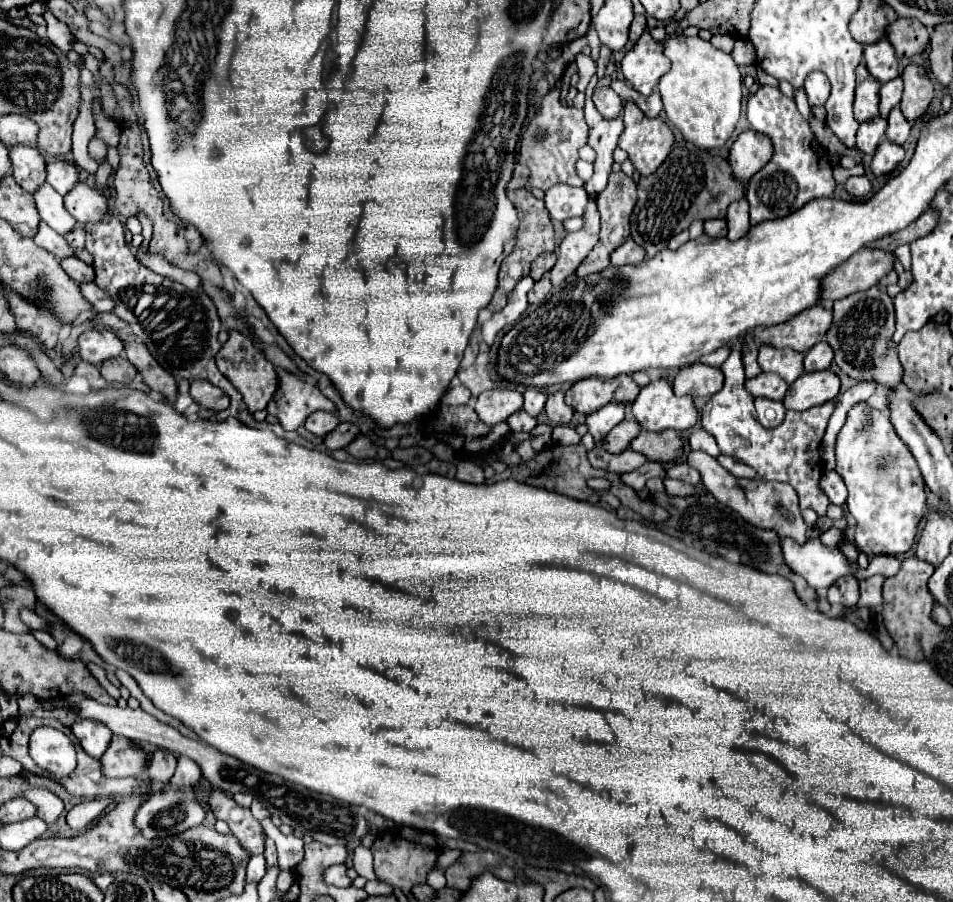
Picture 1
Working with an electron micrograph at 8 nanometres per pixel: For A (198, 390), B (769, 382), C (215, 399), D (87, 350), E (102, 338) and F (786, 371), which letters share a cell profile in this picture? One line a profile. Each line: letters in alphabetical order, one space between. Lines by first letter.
A C
B
D E
F

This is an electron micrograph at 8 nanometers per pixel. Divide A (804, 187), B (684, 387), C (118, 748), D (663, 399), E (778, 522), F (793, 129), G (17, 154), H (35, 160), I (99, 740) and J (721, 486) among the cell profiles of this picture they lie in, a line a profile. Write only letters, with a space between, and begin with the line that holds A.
A F
B
C
D
E J
G H
I

